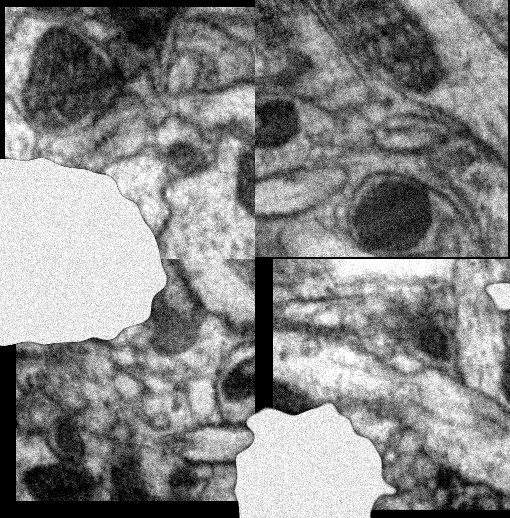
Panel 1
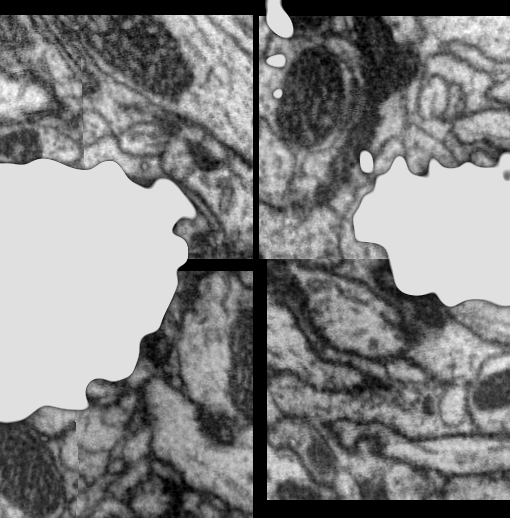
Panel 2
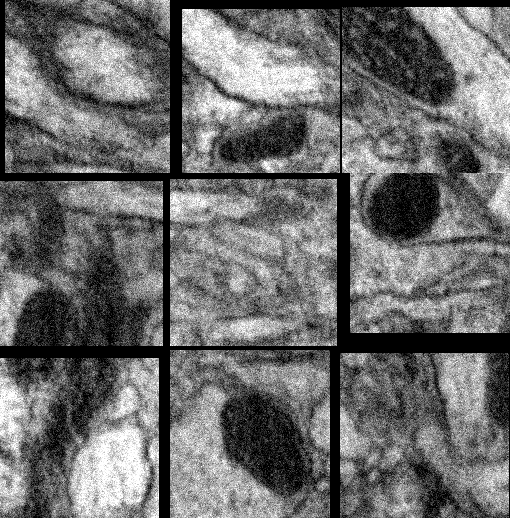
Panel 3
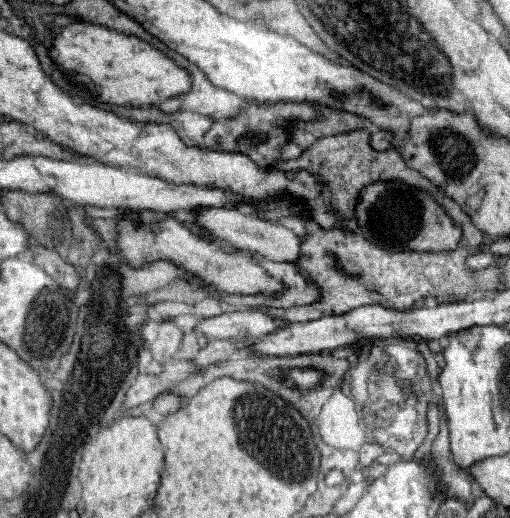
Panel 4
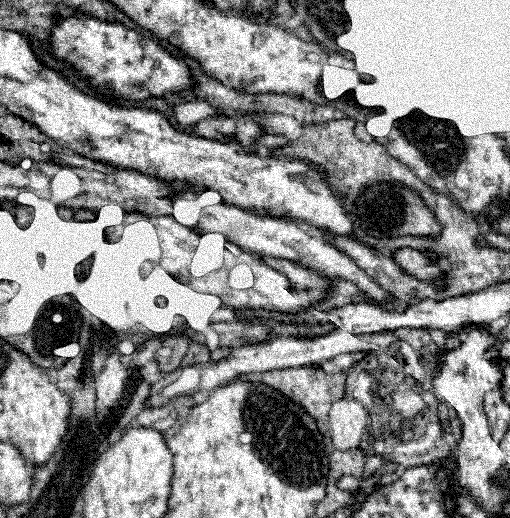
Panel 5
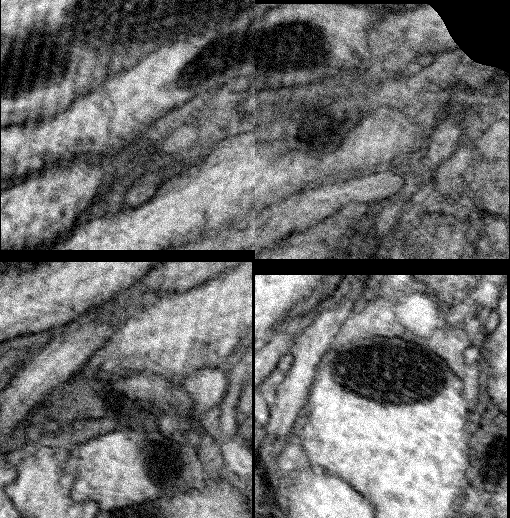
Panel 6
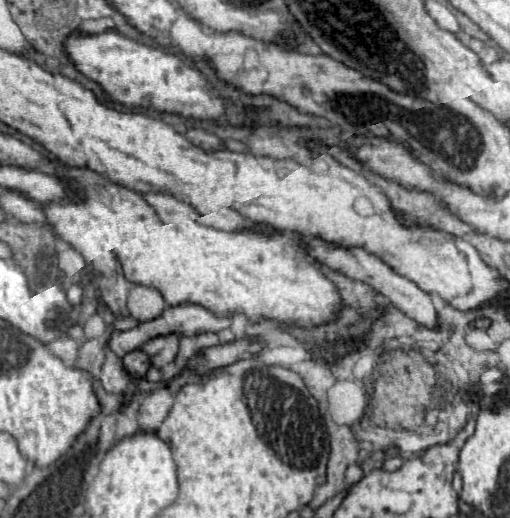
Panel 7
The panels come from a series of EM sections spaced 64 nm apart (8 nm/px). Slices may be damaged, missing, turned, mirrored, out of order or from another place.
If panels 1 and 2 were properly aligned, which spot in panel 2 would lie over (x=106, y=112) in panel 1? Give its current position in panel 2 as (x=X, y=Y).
(x=360, y=133)

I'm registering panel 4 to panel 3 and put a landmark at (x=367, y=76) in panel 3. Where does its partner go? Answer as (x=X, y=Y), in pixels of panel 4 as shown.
(x=365, y=70)

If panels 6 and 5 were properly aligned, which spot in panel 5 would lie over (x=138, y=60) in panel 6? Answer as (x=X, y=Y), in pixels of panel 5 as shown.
(x=310, y=39)

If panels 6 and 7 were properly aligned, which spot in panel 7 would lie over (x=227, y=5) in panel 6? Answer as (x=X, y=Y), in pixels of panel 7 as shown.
(x=407, y=82)

